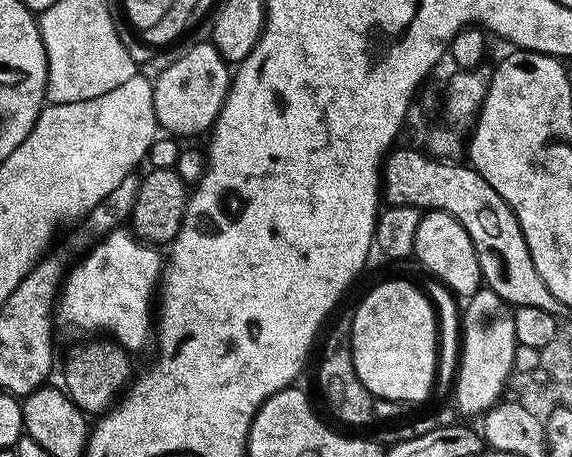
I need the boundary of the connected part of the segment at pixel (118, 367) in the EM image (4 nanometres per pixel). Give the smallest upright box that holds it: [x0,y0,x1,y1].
[62,339,131,415]

